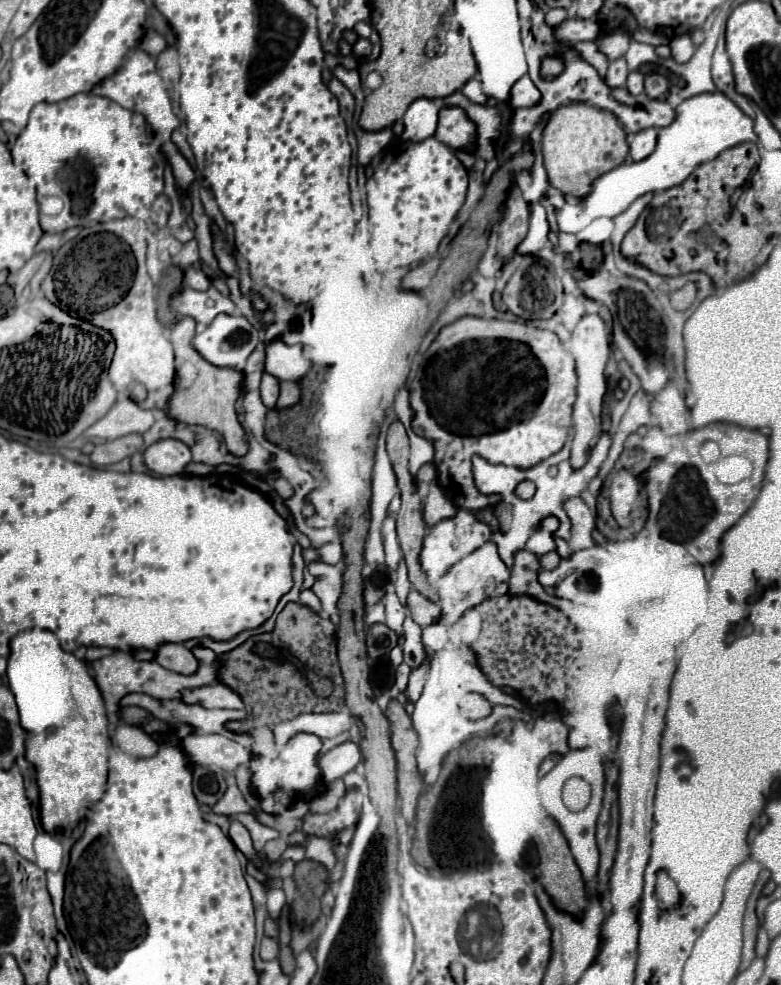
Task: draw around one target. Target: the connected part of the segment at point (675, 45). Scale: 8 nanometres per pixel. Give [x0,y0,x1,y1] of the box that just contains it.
[669,34,695,62]

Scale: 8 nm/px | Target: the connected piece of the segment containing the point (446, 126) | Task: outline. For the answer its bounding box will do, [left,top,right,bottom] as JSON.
[435,108,475,150]

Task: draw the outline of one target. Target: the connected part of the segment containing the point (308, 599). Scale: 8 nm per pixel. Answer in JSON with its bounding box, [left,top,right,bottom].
[299,590,321,612]

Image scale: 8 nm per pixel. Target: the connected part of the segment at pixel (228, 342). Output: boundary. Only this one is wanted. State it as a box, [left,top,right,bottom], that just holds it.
[193,314,259,368]

